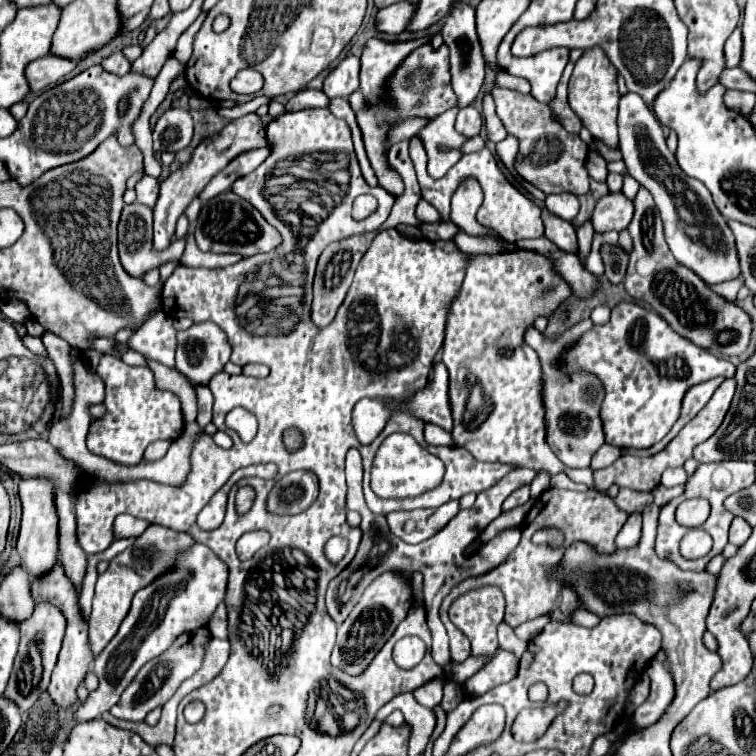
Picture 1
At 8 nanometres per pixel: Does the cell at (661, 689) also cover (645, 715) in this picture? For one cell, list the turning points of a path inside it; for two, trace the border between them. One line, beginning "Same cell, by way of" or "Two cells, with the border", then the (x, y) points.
Same cell, by way of (654, 714)

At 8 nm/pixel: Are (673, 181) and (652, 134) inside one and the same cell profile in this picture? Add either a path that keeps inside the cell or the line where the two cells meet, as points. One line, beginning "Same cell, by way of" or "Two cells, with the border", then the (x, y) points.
Same cell, by way of (674, 169)

